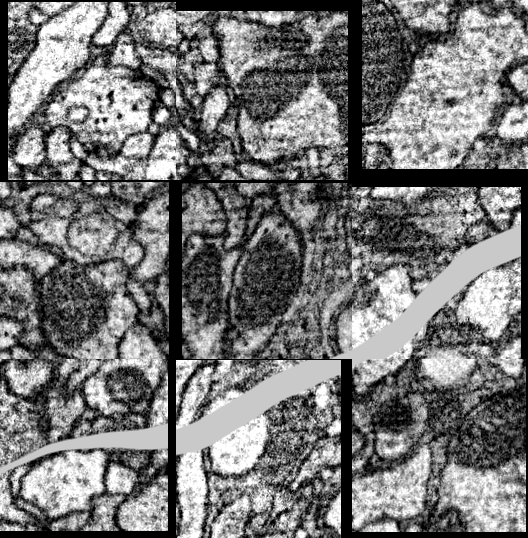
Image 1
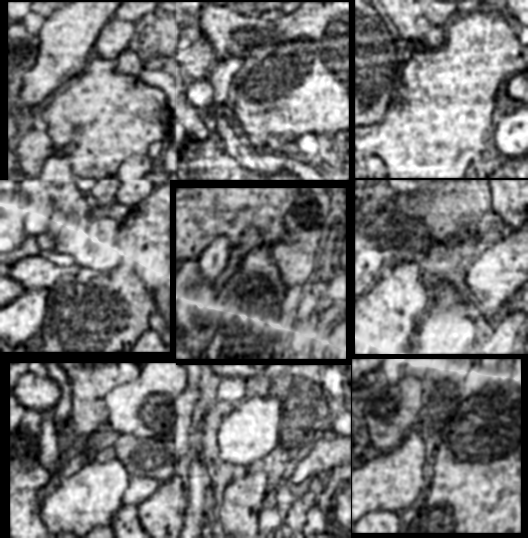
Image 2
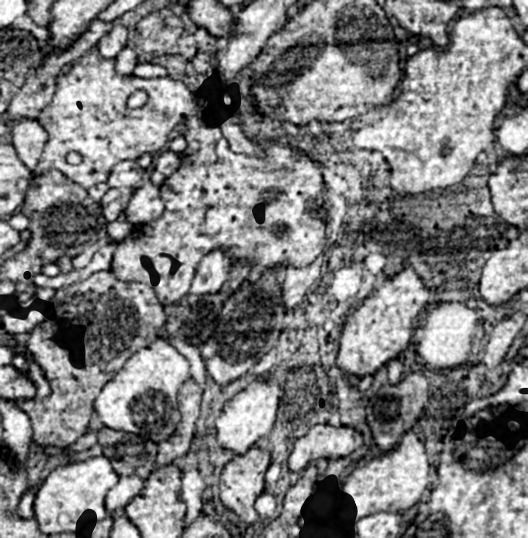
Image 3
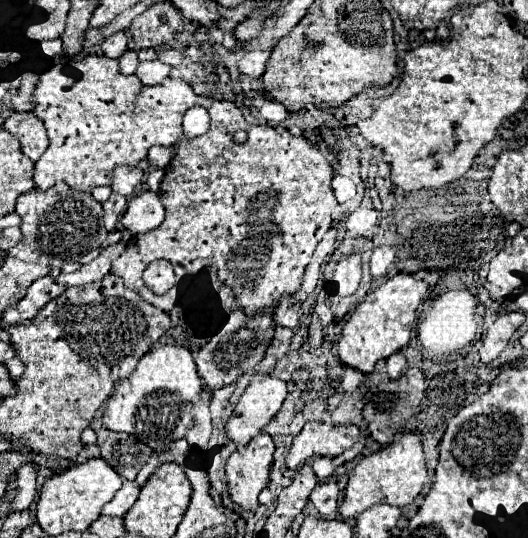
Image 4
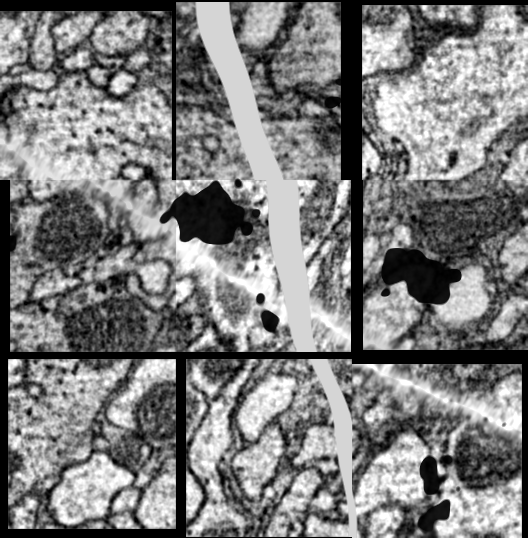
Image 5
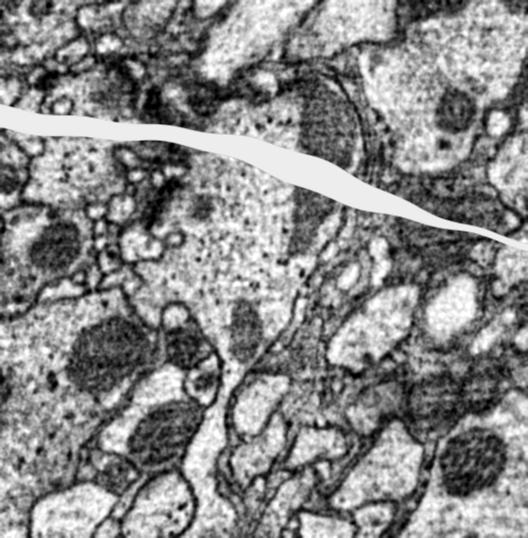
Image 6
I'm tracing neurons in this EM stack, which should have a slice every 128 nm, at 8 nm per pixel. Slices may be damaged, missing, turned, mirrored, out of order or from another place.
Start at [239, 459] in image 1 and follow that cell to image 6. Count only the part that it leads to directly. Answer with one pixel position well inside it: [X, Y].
[252, 411]

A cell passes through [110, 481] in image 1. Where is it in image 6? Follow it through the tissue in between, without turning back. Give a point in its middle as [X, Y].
[110, 530]

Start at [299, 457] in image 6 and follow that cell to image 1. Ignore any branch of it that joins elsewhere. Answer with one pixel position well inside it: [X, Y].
[330, 451]

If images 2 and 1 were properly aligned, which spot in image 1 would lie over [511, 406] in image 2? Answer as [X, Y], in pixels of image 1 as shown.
[516, 413]

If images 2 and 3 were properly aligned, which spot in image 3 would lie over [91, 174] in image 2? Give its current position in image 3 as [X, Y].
[87, 173]

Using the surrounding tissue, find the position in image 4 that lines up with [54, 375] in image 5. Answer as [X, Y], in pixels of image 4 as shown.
[51, 381]

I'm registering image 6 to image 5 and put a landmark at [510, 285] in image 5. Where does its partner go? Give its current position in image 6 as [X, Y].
[498, 305]

